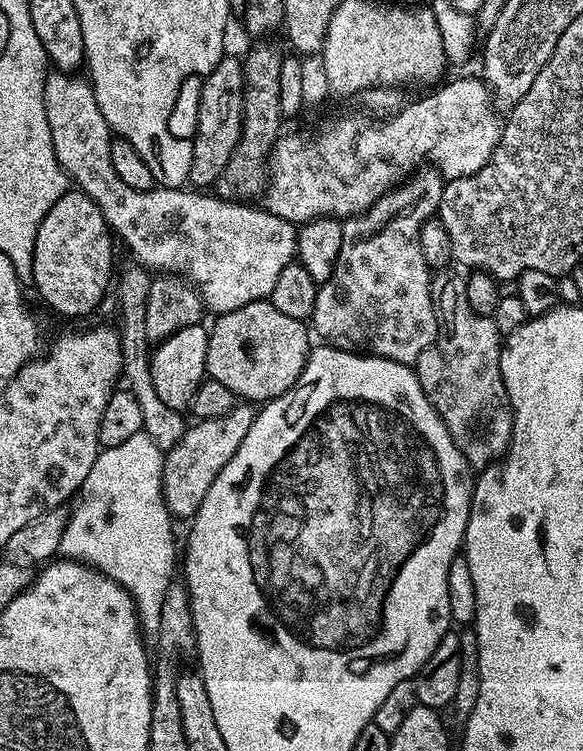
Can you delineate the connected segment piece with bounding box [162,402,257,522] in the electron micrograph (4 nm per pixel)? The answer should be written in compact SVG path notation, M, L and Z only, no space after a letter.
M240 402L226 414L209 420L197 419L196 425L188 426L181 440L173 448L167 449L162 474L164 505L177 521L191 521L196 511L202 506L202 498L214 486L214 478L222 474L222 466L234 458L242 438L250 434L250 426L256 421L257 409L251 403Z

